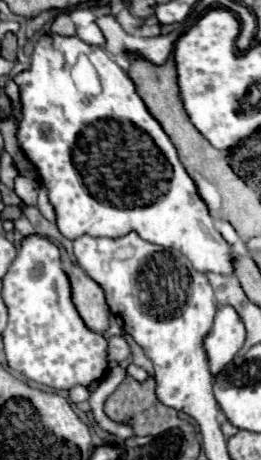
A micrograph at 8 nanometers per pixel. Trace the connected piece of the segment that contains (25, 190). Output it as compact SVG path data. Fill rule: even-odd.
M16 177L16 195L26 203L26 205L36 205L36 197L38 197L38 181L30 179L30 177Z

